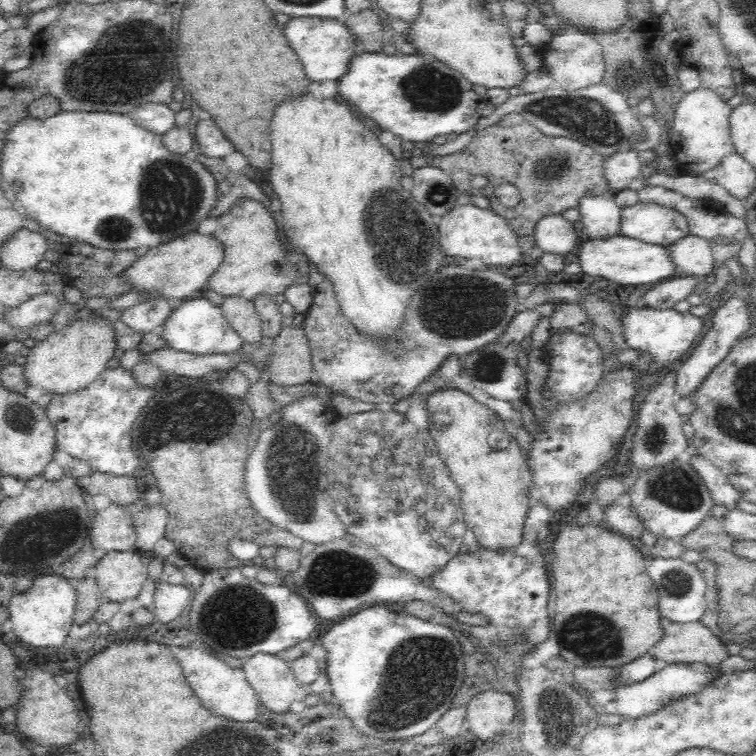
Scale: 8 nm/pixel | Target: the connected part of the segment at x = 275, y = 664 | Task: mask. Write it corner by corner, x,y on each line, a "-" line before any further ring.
256,654
243,666
248,682
258,695
260,704
265,704
274,712
286,712
294,700
302,700
309,692
294,676
290,663
272,654

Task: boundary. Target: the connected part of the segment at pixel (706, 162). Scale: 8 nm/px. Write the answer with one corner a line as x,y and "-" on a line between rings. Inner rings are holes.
698,88
694,92
684,94
675,109
674,130
671,136
673,156
675,159
680,160
681,172
704,177
725,156
734,152
729,131
729,113
730,109
715,92

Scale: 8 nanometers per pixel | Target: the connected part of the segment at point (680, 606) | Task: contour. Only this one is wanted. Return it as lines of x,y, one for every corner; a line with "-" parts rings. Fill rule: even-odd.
653,559
647,563
648,576
653,580
659,597
659,609
663,618
679,623
700,621
707,602
705,582
699,565
686,564
679,559

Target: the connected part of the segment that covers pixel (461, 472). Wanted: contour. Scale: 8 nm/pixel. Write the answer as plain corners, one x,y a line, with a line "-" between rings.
452,387
437,389
433,393
426,394
427,400
427,430
432,435
435,440
435,447
438,451
439,457
442,459
444,466
446,467
448,476
454,481
457,489
459,490
459,501
463,510
464,520
466,526
472,530
476,535
476,538
480,545
497,547
502,545
502,547
507,547
508,545
518,544
521,539
521,528
523,525
523,520
525,519
526,511
531,503
528,500
528,487
529,481
529,467
527,466
526,455
523,454
522,447
518,445
516,441
516,435
509,426
509,424
500,419
498,415
494,413
494,410
488,406
488,404
482,404
478,402
470,392
464,392
461,389
454,389

